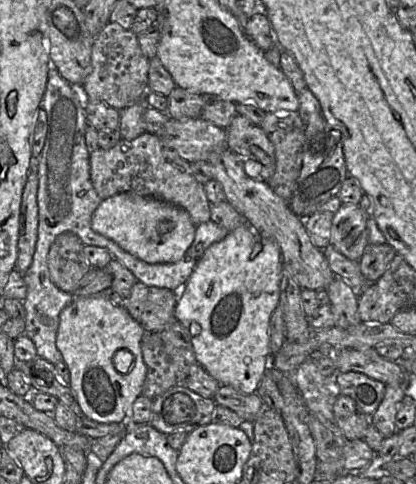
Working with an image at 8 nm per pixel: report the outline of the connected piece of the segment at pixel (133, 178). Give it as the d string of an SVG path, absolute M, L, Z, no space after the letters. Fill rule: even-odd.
M145 131L131 141L122 138L111 149L98 148L91 152L90 178L97 194L102 199L117 193L136 192L161 199L185 209L196 226L210 220L210 203L204 190L204 184L196 180L190 163L182 159L176 151L166 148L156 134Z

